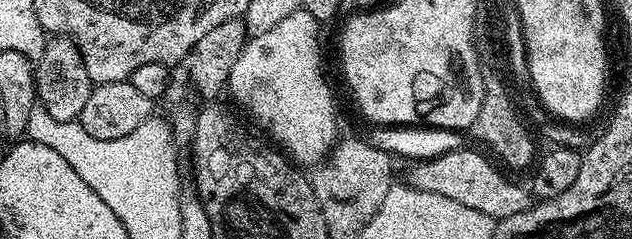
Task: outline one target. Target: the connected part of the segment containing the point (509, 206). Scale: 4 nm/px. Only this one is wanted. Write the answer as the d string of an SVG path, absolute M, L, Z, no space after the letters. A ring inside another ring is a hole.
M466 146L410 166L411 173L405 176L405 180L412 188L425 190L429 194L441 194L441 198L453 198L453 202L461 202L461 206L469 206L469 210L481 210L481 214L490 216L496 222L509 218L509 214L521 214L521 210L530 208L533 203L532 194L522 183L514 184L509 177L502 176L481 153L470 152Z

